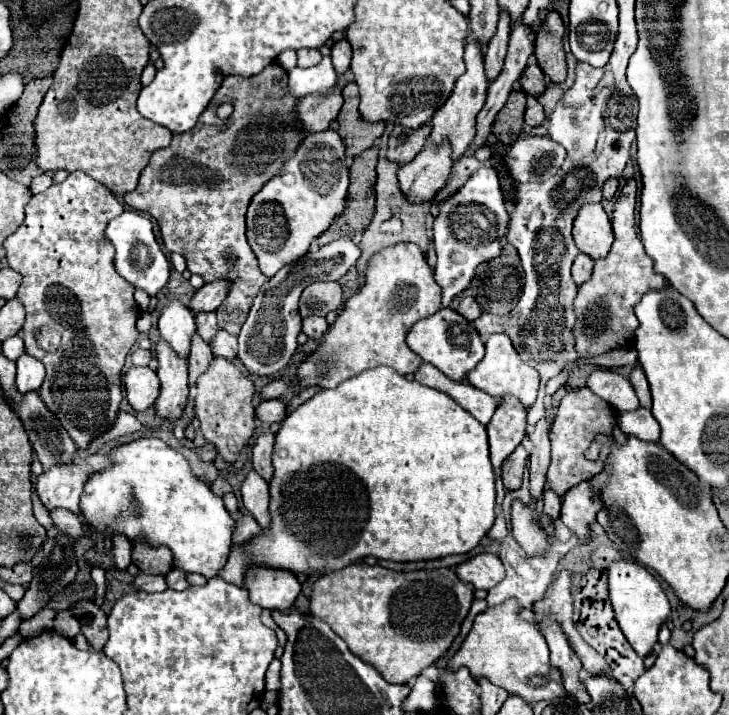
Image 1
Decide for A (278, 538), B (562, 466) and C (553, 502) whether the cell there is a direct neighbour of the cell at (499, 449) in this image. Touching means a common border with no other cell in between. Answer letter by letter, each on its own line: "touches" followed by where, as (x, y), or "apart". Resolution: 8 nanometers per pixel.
A: touches (489, 448)
B: apart
C: apart

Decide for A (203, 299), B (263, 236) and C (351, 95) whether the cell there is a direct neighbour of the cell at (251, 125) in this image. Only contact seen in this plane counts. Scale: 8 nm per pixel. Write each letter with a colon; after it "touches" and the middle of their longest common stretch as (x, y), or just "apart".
A: touches (219, 278)
B: touches (254, 195)
C: apart

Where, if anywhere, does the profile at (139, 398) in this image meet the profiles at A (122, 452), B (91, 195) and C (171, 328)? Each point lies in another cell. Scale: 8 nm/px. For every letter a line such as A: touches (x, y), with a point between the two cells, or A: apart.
A: apart
B: touches (121, 384)
C: apart

